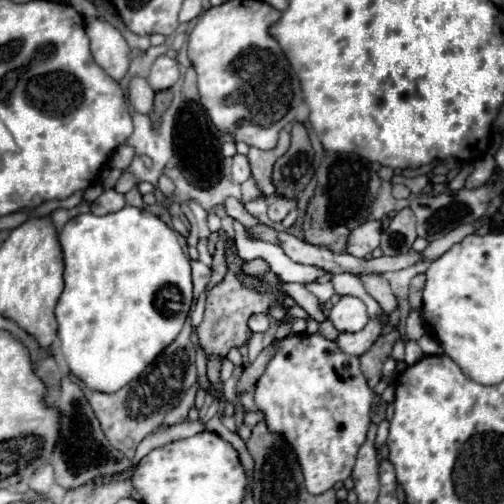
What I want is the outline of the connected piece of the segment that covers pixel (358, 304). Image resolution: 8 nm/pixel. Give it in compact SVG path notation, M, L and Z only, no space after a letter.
M342 296L330 310L328 320L338 332L358 332L368 324L366 304L356 296Z

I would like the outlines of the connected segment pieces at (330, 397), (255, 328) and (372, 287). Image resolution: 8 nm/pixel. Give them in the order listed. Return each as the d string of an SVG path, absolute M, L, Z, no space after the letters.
M296 334L274 340L276 354L268 360L264 374L256 382L254 402L264 414L268 430L286 438L292 446L298 464L302 466L306 490L310 494L322 494L330 490L336 482L346 480L352 474L358 448L366 440L370 426L370 406L374 392L370 390L356 356L348 356L338 348L336 342L326 340L320 334Z
M254 314L248 320L248 328L252 332L266 332L270 326L270 316L268 314Z
M360 274L358 276L366 288L366 292L380 304L380 308L390 314L396 308L396 296L390 288L390 282L382 274Z

